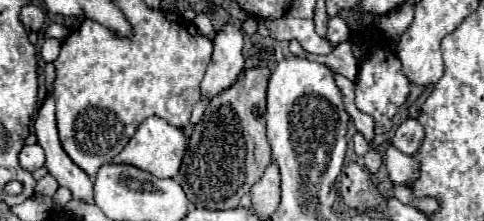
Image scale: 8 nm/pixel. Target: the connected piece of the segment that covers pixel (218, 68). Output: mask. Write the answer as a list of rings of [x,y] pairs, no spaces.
[[[226,22],[214,36],[214,54],[200,84],[204,96],[214,98],[238,78],[238,74],[244,70],[242,50],[244,32],[240,30],[240,26]]]

